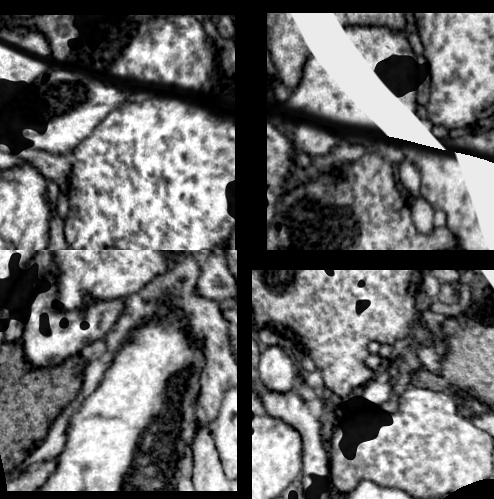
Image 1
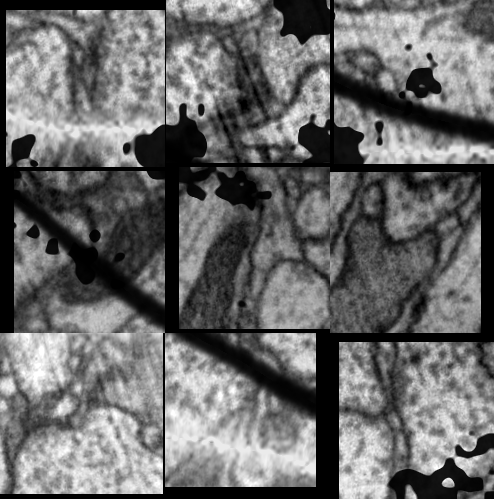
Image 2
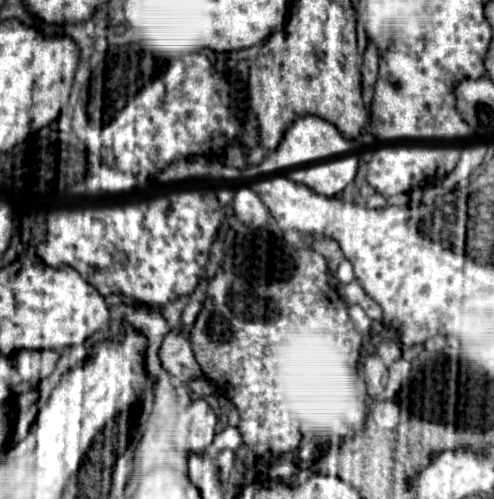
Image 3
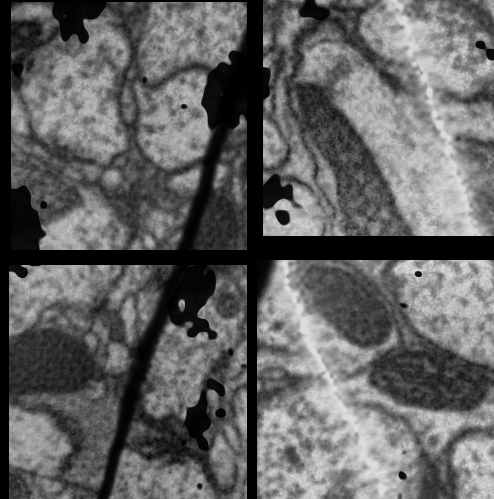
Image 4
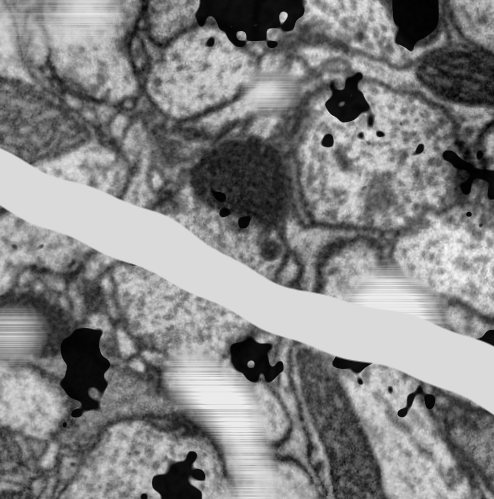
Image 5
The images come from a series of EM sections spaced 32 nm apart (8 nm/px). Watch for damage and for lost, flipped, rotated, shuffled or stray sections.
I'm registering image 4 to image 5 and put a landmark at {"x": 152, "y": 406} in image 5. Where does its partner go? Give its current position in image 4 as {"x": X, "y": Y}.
{"x": 136, "y": 434}

